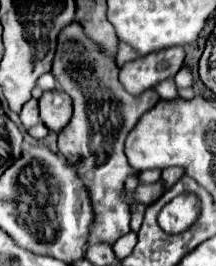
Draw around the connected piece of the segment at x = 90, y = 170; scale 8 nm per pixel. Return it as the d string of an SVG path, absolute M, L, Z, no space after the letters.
M73 20L59 32L57 54L53 58L53 76L57 78L61 90L65 90L73 100L73 118L59 132L59 152L79 164L79 176L85 180L85 186L89 188L93 200L95 224L89 244L115 244L129 232L131 212L121 192L125 188L125 180L129 176L139 176L139 170L129 166L123 152L123 142L125 136L135 128L141 114L159 102L155 88L143 92L141 96L125 92L123 84L117 78L117 72L119 68L115 56L101 52L101 48L93 44L79 22Z

